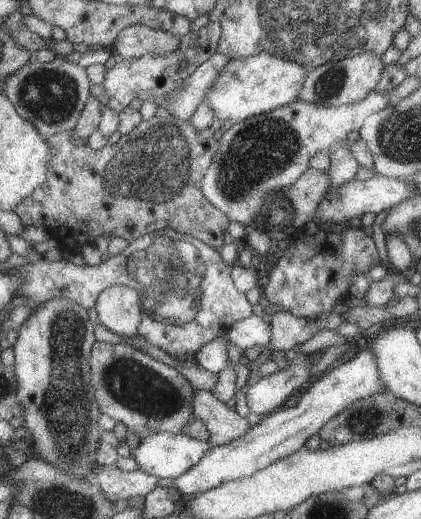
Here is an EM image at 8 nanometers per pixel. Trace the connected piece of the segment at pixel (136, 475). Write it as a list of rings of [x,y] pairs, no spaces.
[[[96,465],[91,478],[98,483],[104,494],[116,502],[132,496],[148,496],[160,482],[160,477],[148,474],[144,469],[125,471],[118,467]]]

